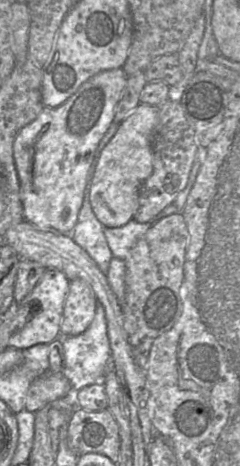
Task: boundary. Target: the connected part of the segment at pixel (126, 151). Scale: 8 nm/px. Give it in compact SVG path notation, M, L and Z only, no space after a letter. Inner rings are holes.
M139 104L126 118L104 147L92 179L89 200L92 210L104 227L122 227L134 218L139 190L153 171L152 140L159 125L158 106Z

